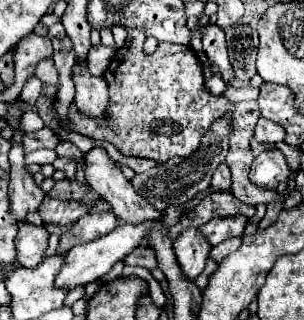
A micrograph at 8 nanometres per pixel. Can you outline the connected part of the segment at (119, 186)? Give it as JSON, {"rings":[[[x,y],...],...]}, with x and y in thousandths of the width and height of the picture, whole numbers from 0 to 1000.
{"rings":[[[299,466],[299,472],[286,478],[280,553],[286,553],[293,584],[313,591],[313,597],[372,647],[378,678],[391,678],[405,697],[457,703],[457,697],[477,697],[477,691],[530,691],[530,666],[510,659],[503,641],[490,641],[470,616],[457,616],[457,609],[438,597],[431,572],[405,553],[405,541],[398,541],[391,522],[365,503],[365,491],[352,484],[345,466]]]}

